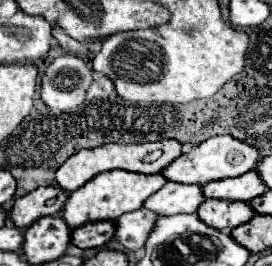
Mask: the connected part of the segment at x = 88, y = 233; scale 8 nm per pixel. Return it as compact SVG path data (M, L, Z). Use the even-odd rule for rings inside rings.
M100 221L100 223L88 223L72 231L70 243L80 249L92 249L102 247L108 243L114 235L114 223L112 221Z

